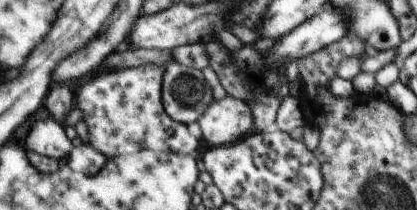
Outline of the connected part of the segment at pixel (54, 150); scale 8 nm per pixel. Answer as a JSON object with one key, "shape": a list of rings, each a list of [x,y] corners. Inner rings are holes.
{"shape":[[[53,117],[38,121],[29,135],[26,148],[59,161],[63,157],[69,158],[78,141],[71,140],[65,128],[65,125]]]}

